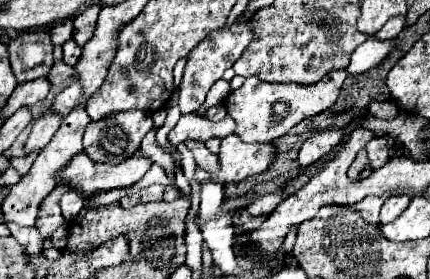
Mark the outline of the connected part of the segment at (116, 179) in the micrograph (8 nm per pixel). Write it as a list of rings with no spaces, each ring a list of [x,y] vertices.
[[[140,149],[126,161],[118,165],[96,163],[86,153],[76,155],[70,161],[70,167],[62,171],[60,181],[68,181],[72,187],[78,187],[84,197],[102,189],[120,189],[132,187],[136,181],[144,177],[144,173],[154,165],[150,157],[146,157]]]

